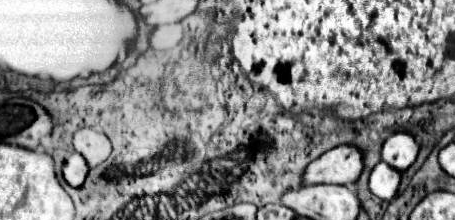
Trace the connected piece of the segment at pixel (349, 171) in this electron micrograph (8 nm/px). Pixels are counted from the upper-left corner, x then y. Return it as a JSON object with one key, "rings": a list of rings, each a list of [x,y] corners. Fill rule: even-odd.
{"rings":[[[335,146],[305,168],[301,186],[351,184],[359,178],[361,170],[361,152],[355,146]]]}

